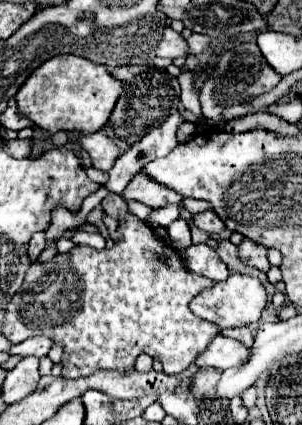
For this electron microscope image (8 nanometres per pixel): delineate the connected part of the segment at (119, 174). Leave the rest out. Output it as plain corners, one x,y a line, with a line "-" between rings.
179,108
171,114
159,128
149,130
139,142
135,142
123,156
117,158
115,166
109,170
109,178
103,184
107,190
121,194
129,180
151,160
169,154
177,146
177,130
185,122
185,108

